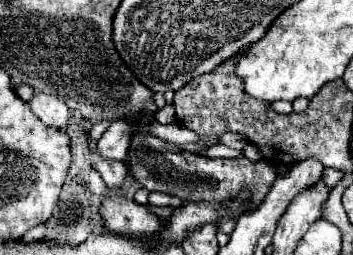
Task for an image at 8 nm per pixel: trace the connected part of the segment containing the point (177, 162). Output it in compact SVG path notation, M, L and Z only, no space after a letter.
M136 134L132 138L132 146L130 146L130 168L132 168L132 176L146 186L150 192L158 190L158 192L166 192L166 194L174 194L178 198L182 198L184 202L212 202L212 204L220 204L220 206L228 206L232 202L232 198L238 196L240 190L250 190L250 202L248 202L248 210L256 210L256 206L260 206L260 202L266 198L268 190L272 188L274 180L276 180L276 172L274 166L268 164L266 160L258 160L258 162L250 162L244 156L238 158L224 158L224 160L210 160L210 158L202 158L198 154L188 154L188 152L180 152L176 144L164 142L162 138L152 138L152 136L142 136Z

